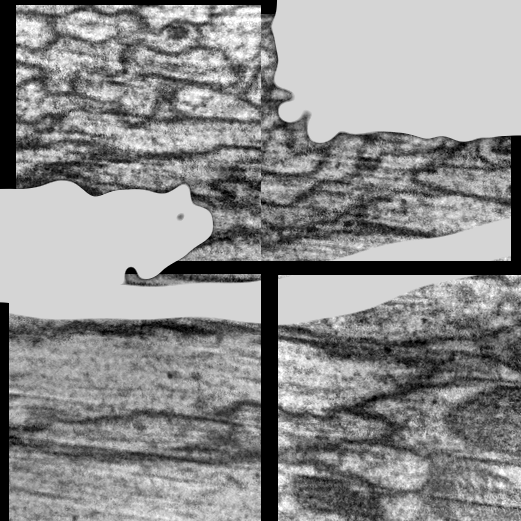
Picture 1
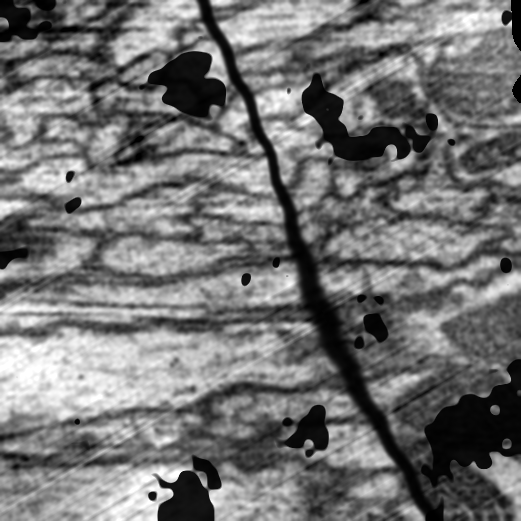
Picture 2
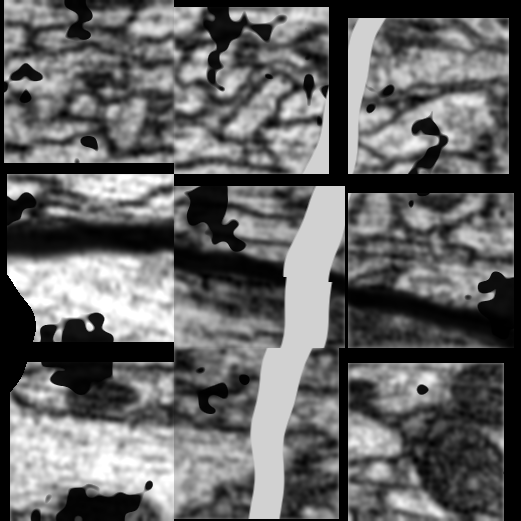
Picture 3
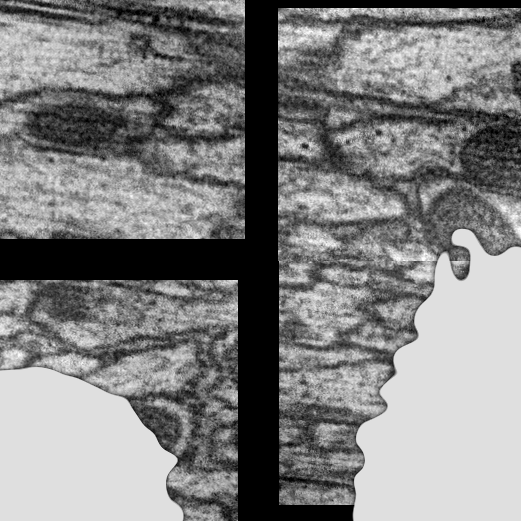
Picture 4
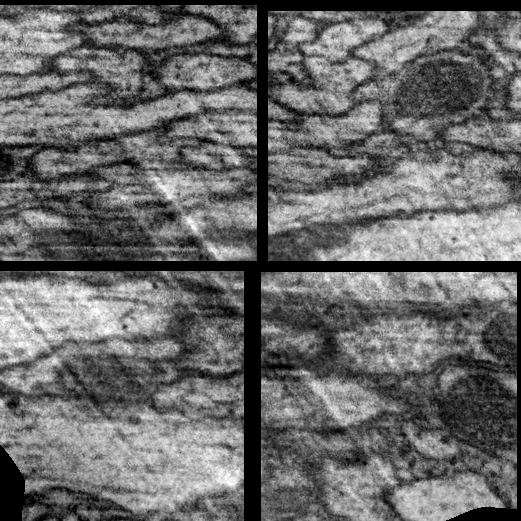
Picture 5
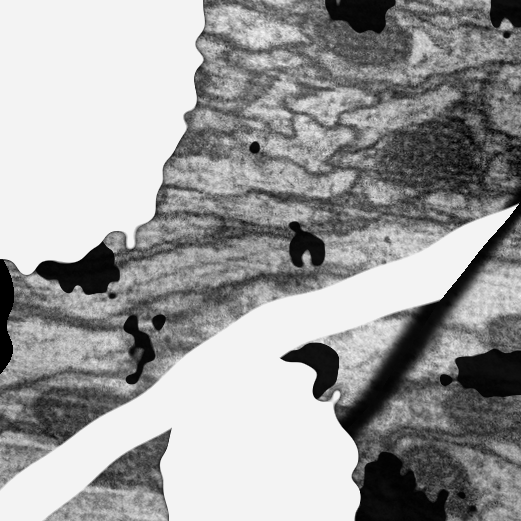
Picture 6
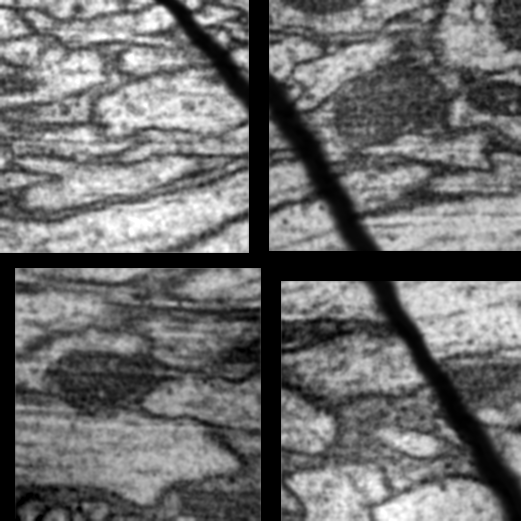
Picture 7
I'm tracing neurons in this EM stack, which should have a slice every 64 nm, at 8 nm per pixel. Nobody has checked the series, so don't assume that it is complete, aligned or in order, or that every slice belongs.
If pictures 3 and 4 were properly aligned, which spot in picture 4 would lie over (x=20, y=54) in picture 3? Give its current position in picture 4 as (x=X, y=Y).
(x=320, y=286)

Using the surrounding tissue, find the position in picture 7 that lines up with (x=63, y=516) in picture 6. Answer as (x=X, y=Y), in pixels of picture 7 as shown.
(x=64, y=445)

